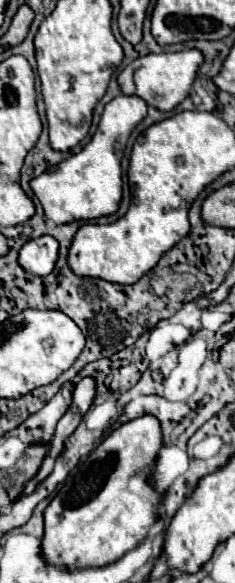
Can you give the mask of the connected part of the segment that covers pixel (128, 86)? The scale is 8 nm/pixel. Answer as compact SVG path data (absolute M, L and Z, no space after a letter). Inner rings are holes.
M195 48L181 50L181 52L163 52L163 54L145 54L133 60L129 66L121 70L117 76L117 82L123 90L123 94L139 96L147 104L159 108L159 110L171 110L175 108L183 98L187 98L195 72L201 66L203 54Z

